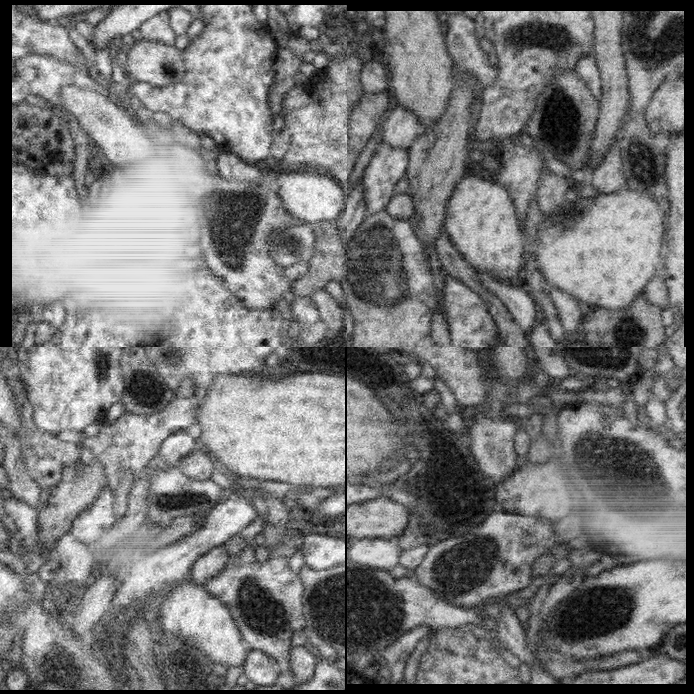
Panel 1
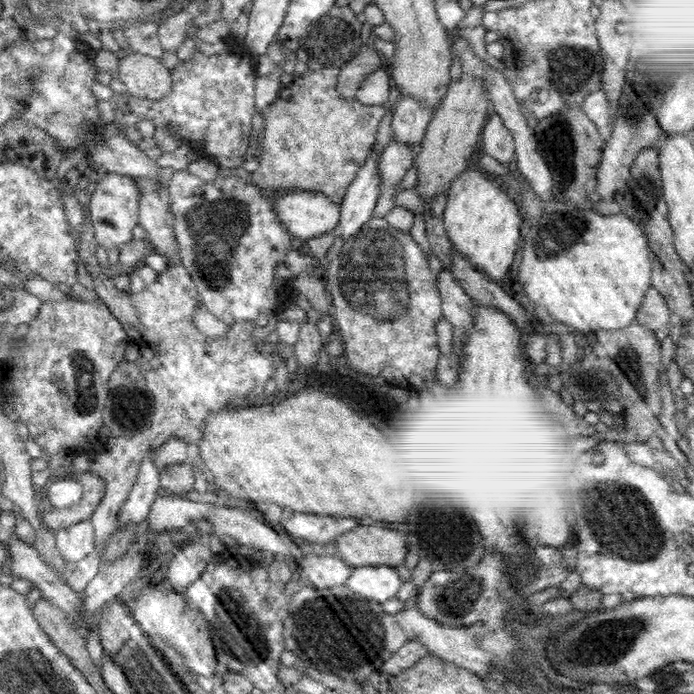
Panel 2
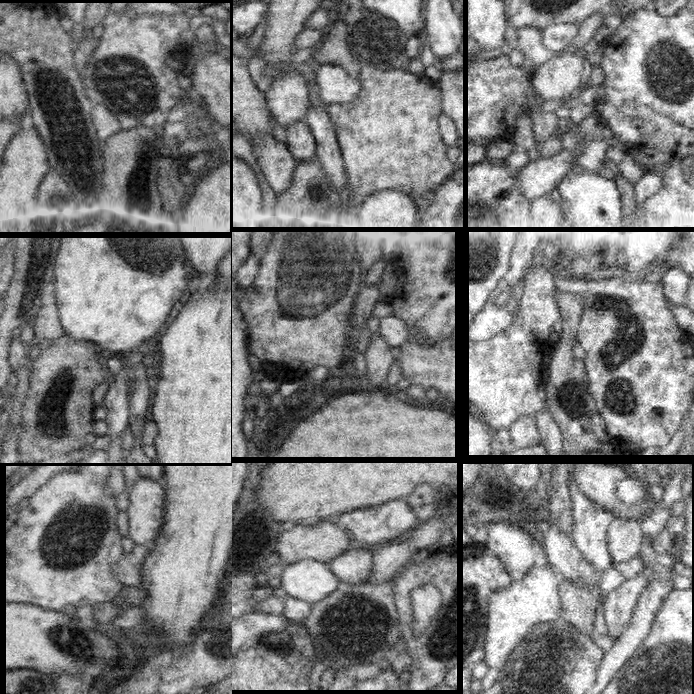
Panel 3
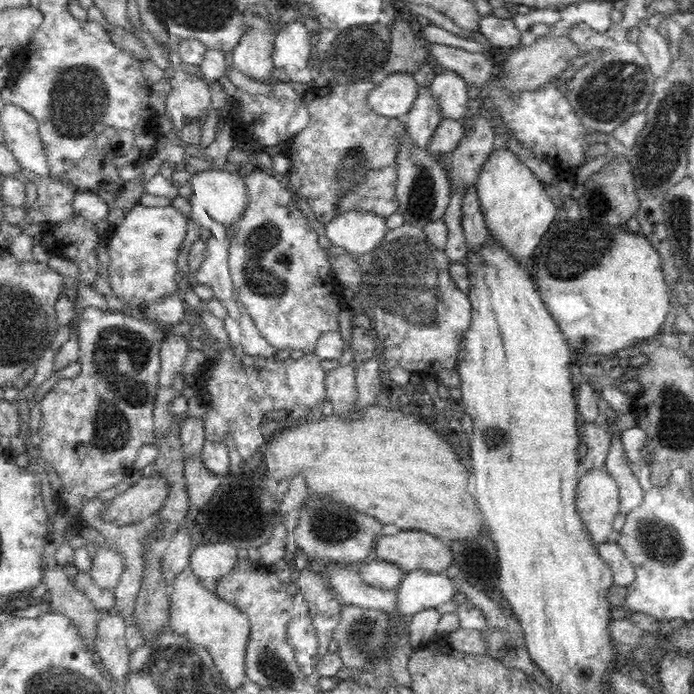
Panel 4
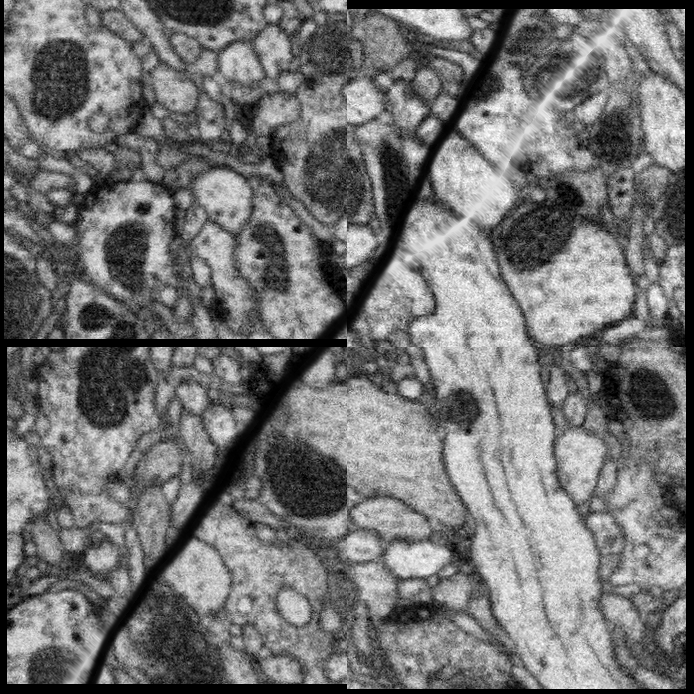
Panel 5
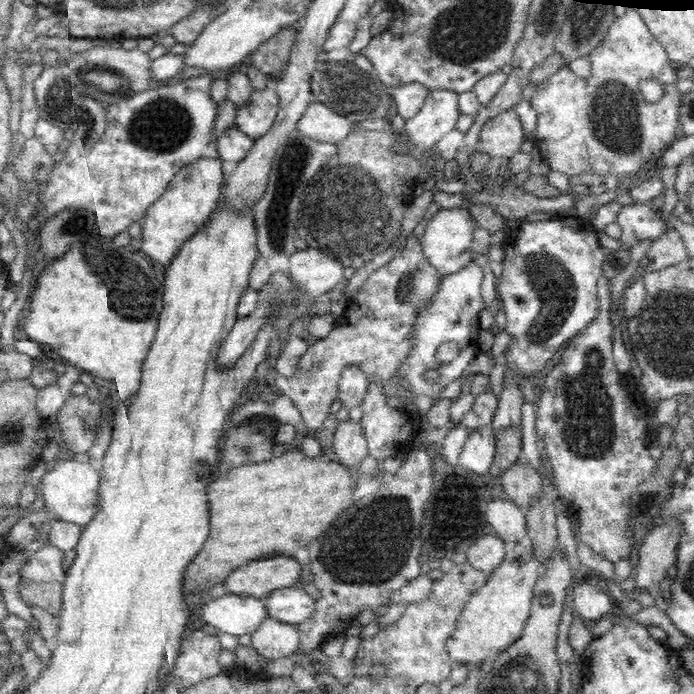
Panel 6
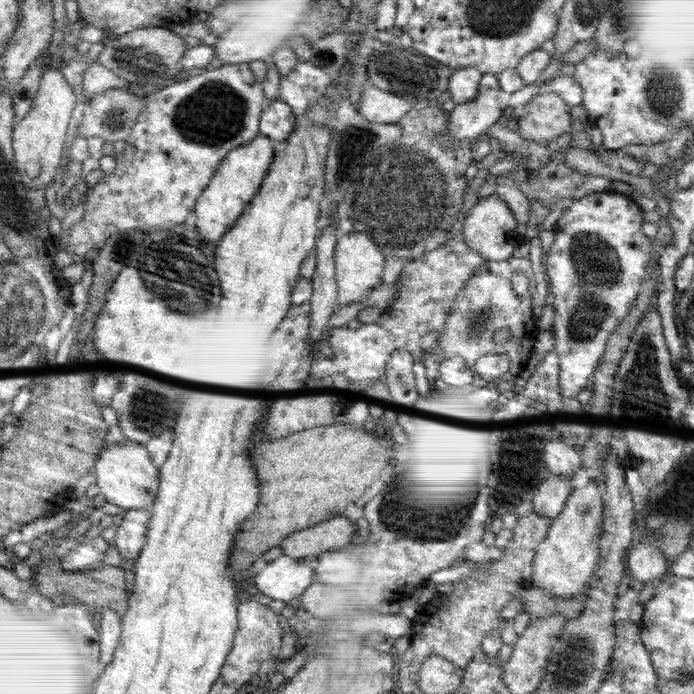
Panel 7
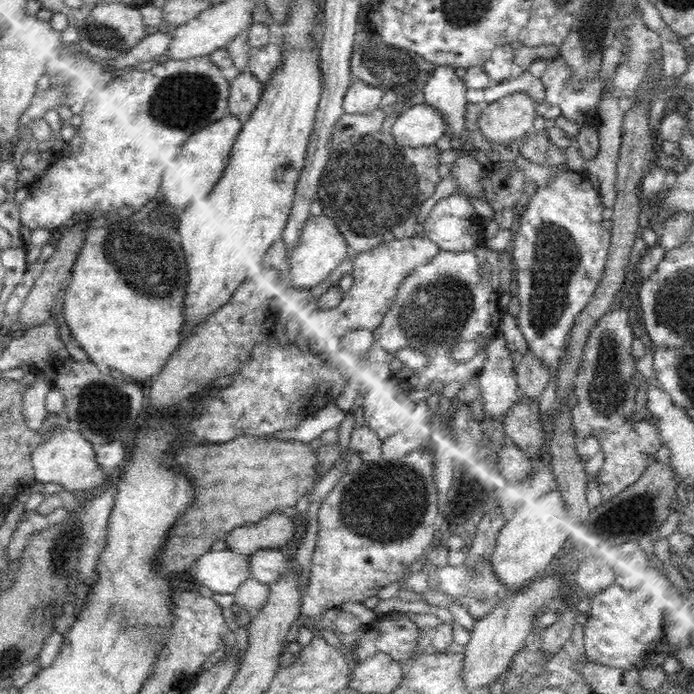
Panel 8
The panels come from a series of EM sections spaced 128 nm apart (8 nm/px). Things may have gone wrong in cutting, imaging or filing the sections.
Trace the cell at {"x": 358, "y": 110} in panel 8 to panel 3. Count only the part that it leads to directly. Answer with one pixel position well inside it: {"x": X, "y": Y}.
{"x": 335, "y": 86}

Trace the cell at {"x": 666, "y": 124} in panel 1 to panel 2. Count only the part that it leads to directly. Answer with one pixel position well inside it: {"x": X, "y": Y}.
{"x": 683, "y": 103}

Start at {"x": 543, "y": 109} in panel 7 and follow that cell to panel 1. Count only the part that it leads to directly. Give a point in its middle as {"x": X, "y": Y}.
{"x": 151, "y": 62}

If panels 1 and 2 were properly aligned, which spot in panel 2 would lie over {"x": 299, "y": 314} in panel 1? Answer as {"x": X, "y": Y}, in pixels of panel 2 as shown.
{"x": 274, "y": 327}

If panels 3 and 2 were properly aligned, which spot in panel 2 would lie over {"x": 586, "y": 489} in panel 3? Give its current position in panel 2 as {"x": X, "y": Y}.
{"x": 109, "y": 490}

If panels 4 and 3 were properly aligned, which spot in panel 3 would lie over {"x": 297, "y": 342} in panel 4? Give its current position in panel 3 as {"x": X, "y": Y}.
{"x": 420, "y": 330}

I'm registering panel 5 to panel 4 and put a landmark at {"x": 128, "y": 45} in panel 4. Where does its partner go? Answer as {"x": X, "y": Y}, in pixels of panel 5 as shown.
{"x": 108, "y": 19}

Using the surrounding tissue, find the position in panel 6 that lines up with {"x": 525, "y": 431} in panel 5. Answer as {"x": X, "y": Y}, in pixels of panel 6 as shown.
{"x": 133, "y": 468}

